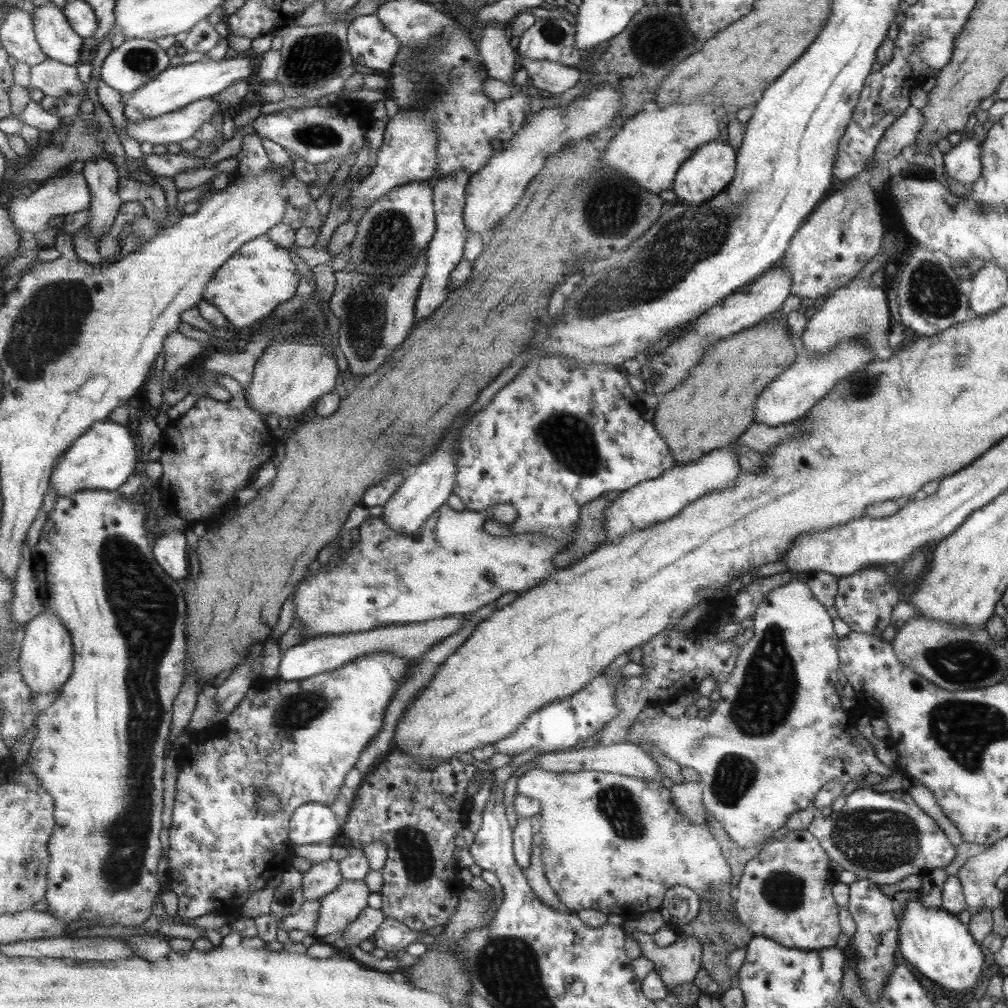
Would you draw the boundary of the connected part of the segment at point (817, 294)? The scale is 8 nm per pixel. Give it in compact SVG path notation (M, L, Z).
M909 107L884 132L875 148L875 159L868 164L867 171L861 171L848 179L847 184L839 185L834 193L817 205L817 210L809 215L805 224L801 224L801 229L789 240L788 250L779 265L785 272L789 272L789 296L808 298L819 303L827 293L855 279L859 270L866 268L879 253L885 231L873 186L887 175L889 160L898 155L902 148L914 144L922 124L918 109Z

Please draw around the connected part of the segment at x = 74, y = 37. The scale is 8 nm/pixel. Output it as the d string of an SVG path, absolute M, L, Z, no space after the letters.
M52 1L45 6L37 6L33 11L37 40L48 58L78 66L83 50L83 38L70 26L63 8Z

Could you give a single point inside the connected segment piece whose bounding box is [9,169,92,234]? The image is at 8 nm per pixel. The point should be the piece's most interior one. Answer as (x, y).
(68, 193)

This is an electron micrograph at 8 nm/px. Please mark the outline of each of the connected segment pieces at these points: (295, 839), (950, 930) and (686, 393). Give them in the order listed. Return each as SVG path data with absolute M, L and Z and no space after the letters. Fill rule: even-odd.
M309 803L300 806L291 820L290 839L293 844L328 844L342 833L344 820L329 805Z
M919 898L906 900L902 906L897 952L925 978L949 992L968 993L975 984L983 960L983 952L975 944L968 927L957 916L941 907L927 907Z
M778 312L770 320L765 320L763 323L759 321L753 326L707 345L698 358L699 362L689 368L687 378L683 378L672 391L658 397L652 424L659 435L663 437L664 443L670 448L669 451L671 451L672 460L675 460L675 466L695 462L706 451L733 444L749 428L755 418L753 409L757 395L769 383L776 380L783 370L789 368L798 356L793 351L791 339L787 335L786 326L788 324L791 324L789 319L780 316Z

